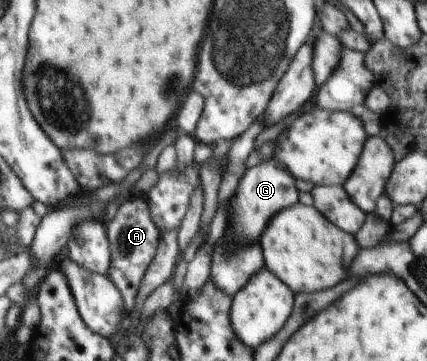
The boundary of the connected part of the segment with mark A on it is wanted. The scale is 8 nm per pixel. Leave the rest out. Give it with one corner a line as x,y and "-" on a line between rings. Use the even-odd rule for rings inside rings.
141,195
131,196
116,211
114,219
108,218
105,224
111,252
111,265
107,277
118,289
125,304
125,313
129,315
135,305
144,275
156,255
162,235
152,220
145,197

